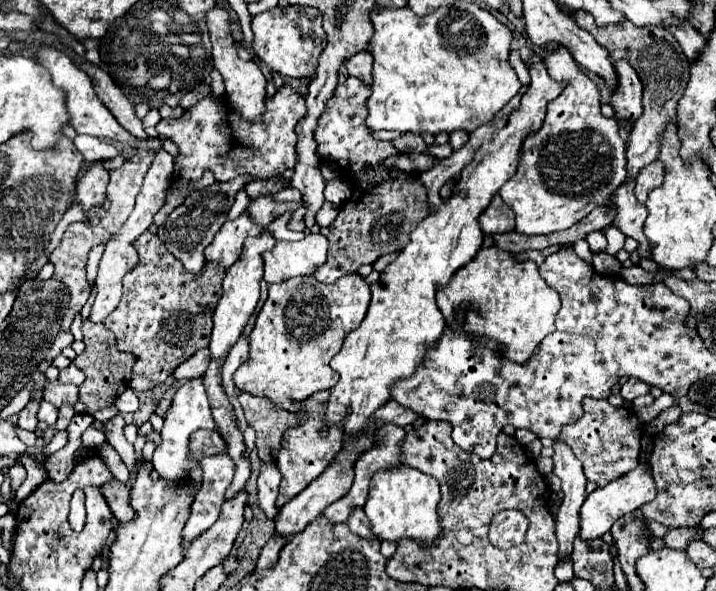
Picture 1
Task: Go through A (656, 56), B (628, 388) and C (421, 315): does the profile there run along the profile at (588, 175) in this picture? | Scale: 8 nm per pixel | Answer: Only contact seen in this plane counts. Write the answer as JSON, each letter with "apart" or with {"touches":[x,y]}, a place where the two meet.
{"A":{"touches":[625,162]},"B":"apart","C":{"touches":[529,135]}}

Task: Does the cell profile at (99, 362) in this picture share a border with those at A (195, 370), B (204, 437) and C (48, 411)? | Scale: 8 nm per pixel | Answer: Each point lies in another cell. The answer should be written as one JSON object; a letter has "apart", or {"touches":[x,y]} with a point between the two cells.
{"A":"apart","B":"apart","C":"apart"}

